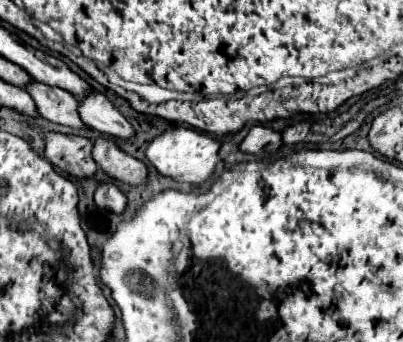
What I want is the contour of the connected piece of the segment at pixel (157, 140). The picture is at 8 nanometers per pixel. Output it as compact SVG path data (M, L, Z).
M176 125L172 129L158 133L154 139L150 139L144 155L158 169L158 173L168 175L178 181L186 181L188 185L202 185L204 181L210 179L210 175L216 167L218 149L220 149L220 143L214 137L200 133L196 129L190 129L190 127Z

